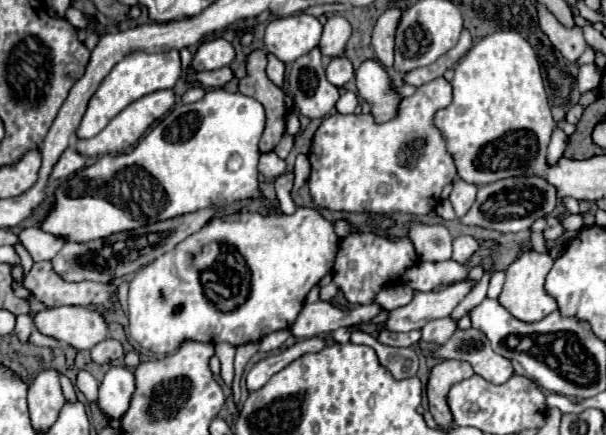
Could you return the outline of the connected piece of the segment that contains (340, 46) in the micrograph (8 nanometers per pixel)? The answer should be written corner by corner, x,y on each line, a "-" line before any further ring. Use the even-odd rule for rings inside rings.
331,16
323,28
319,50
323,56
341,58
345,54
345,44
351,36
351,24
343,16

